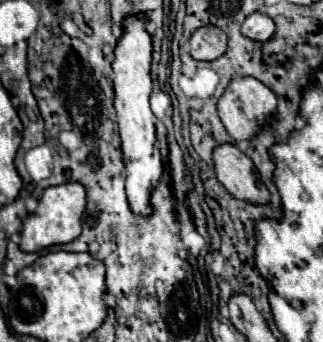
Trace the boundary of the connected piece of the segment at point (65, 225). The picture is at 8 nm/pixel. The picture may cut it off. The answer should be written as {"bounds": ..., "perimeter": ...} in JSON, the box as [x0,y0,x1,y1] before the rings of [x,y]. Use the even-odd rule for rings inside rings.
{"bounds":[19,182,87,252],"perimeter":[[[67,182],[47,188],[39,198],[37,210],[29,214],[23,224],[19,248],[23,252],[37,252],[39,248],[49,248],[55,244],[65,244],[75,240],[81,234],[81,218],[85,212],[85,204],[87,204],[87,194],[83,184],[79,182]]]}

